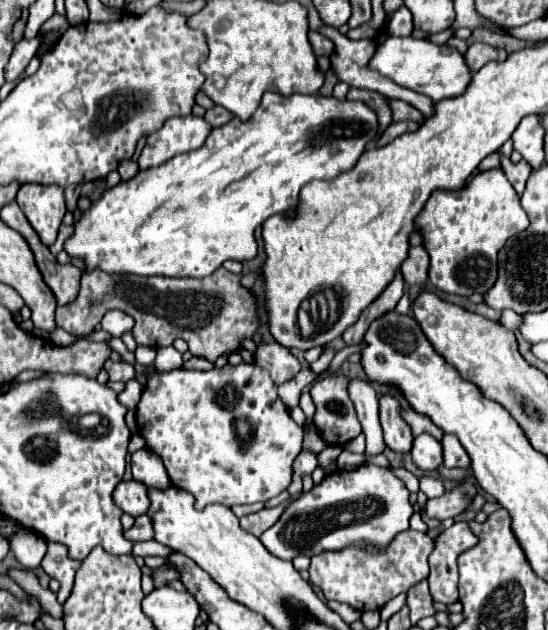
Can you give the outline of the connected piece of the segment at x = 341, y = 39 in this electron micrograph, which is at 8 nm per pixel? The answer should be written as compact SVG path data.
M309 11L309 25L311 25L311 29L315 29L315 31L323 33L325 37L333 39L333 43L335 43L335 47L337 47L337 53L331 55L331 67L335 69L339 81L345 81L345 83L349 83L351 87L361 87L361 89L367 87L367 89L371 89L371 91L379 91L379 93L387 95L389 99L401 99L401 101L417 107L425 117L431 117L431 115L435 113L435 109L433 109L435 103L433 103L433 99L429 99L427 95L421 95L421 93L411 91L411 89L407 89L407 87L401 87L401 85L393 83L391 79L387 79L387 77L371 71L371 69L367 69L367 63L371 61L371 57L373 57L373 53L375 53L375 41L371 41L371 39L363 39L363 41L351 41L351 39L347 39L347 37L341 35L337 29L327 27L327 25L321 25L321 19L319 19L317 11Z

